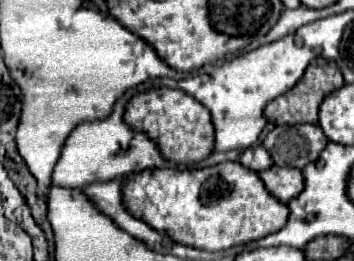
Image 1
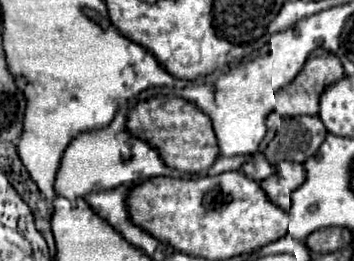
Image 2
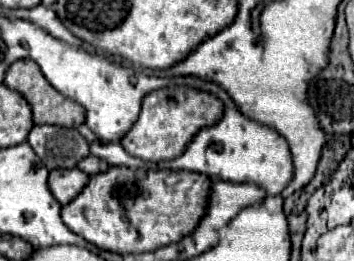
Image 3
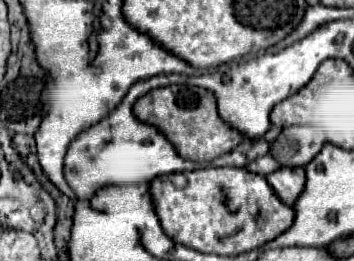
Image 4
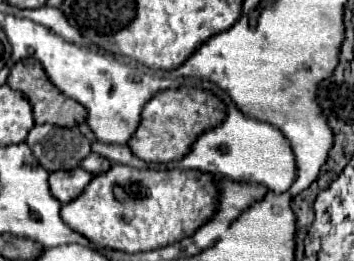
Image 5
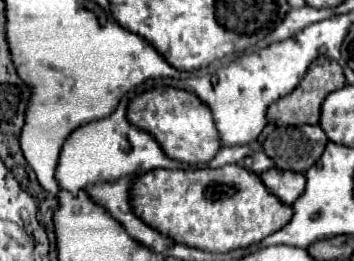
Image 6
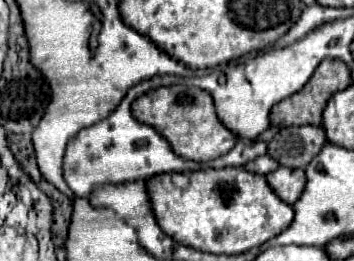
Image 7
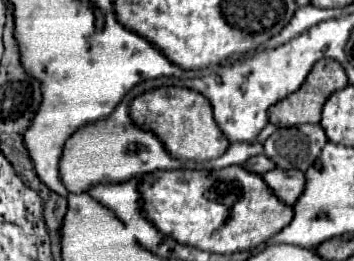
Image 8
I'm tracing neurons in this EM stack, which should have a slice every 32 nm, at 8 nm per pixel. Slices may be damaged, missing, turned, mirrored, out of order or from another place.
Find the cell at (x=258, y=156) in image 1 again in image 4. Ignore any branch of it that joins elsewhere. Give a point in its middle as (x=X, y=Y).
(x=266, y=165)

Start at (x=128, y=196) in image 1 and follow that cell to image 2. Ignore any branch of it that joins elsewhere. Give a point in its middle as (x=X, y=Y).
(x=225, y=215)

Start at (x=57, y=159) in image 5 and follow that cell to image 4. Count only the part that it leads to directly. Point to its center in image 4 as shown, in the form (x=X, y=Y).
(x=295, y=147)

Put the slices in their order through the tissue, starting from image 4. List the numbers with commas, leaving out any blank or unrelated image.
4, 7, 3, 8, 5, 6, 2, 1

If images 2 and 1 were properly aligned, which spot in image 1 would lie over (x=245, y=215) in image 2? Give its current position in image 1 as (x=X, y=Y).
(x=244, y=207)

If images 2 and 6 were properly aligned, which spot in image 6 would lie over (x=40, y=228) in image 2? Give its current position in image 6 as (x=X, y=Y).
(x=39, y=220)

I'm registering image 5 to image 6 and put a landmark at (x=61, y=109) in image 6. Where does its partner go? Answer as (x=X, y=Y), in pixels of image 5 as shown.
(x=292, y=109)

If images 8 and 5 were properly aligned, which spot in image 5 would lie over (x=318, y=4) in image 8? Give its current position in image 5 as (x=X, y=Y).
(x=35, y=4)

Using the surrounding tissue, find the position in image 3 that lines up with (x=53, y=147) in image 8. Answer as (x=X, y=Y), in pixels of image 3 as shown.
(x=300, y=147)

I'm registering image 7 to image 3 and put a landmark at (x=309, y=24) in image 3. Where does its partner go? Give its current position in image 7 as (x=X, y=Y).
(x=44, y=24)

